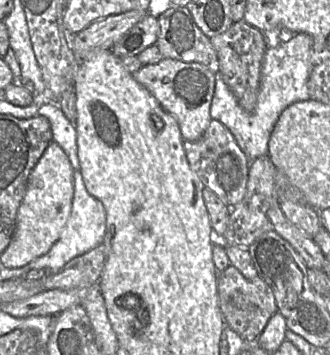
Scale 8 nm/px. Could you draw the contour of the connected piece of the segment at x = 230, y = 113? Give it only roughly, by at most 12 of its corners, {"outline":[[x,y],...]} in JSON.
{"outline":[[313,39],[268,47],[247,112],[216,74],[210,116],[250,161],[268,156],[281,113],[310,99]]}

